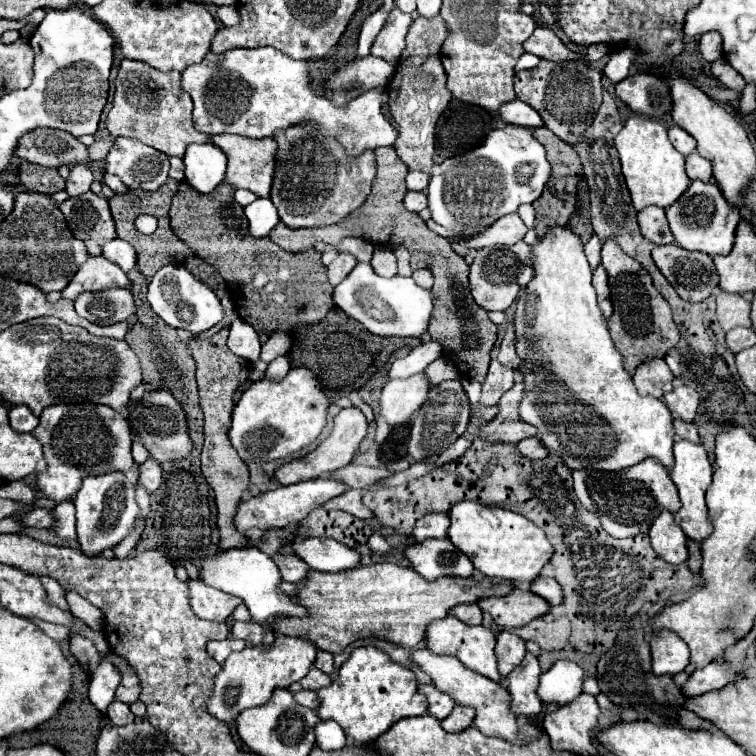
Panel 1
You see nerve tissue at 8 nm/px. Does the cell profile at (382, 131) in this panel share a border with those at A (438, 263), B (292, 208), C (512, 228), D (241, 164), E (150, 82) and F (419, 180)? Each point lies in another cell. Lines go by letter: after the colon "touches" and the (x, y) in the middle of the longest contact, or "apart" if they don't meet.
A: touches (382, 146)
B: touches (327, 137)
C: apart
D: touches (241, 135)
E: touches (192, 108)
F: apart

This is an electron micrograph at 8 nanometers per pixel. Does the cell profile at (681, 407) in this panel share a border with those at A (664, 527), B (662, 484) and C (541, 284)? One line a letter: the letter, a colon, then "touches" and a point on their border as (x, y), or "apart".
A: apart
B: apart
C: touches (667, 407)

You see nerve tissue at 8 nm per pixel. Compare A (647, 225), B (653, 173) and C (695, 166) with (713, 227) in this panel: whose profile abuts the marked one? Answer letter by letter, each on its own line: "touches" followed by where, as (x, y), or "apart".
A: touches (669, 226)
B: touches (679, 196)
C: touches (702, 181)

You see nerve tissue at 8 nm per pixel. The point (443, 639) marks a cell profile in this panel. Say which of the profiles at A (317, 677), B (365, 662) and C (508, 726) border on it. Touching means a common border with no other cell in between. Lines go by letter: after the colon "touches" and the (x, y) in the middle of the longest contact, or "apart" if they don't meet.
A: apart
B: apart
C: touches (463, 664)

